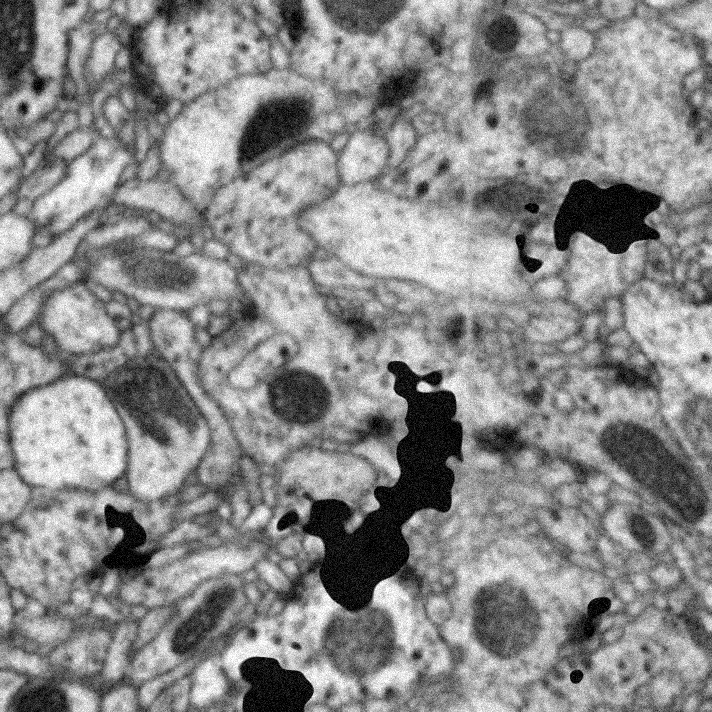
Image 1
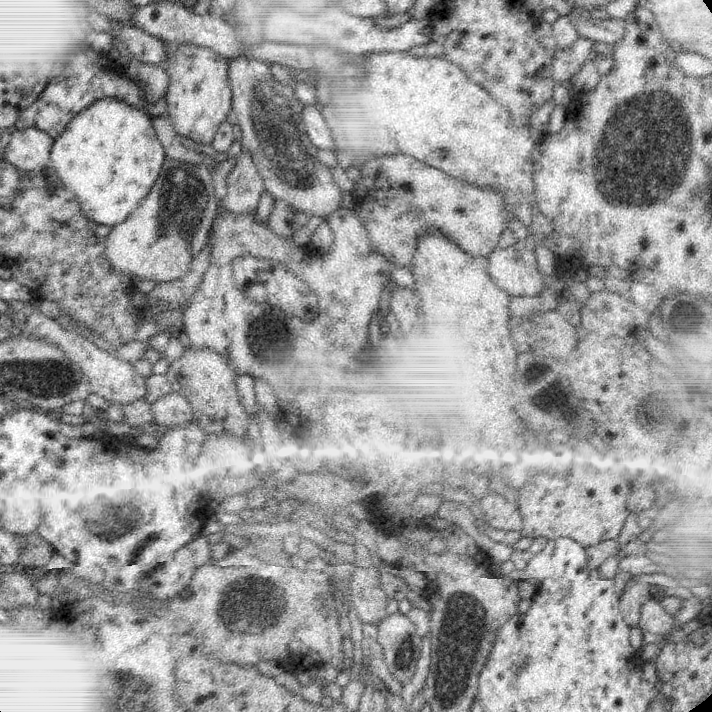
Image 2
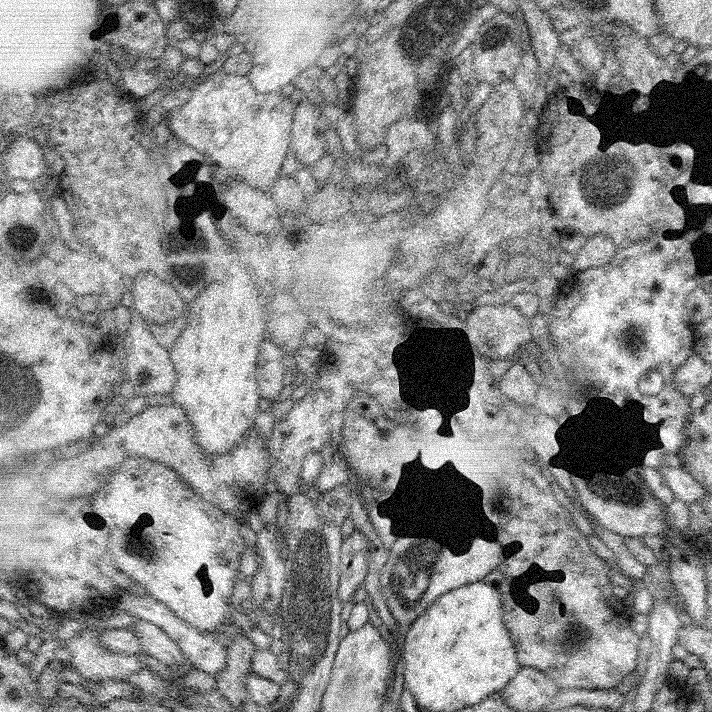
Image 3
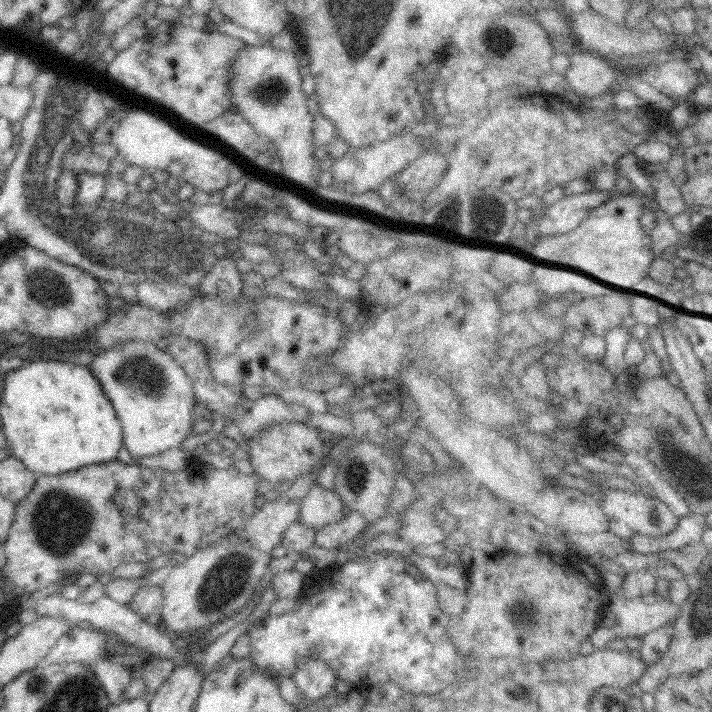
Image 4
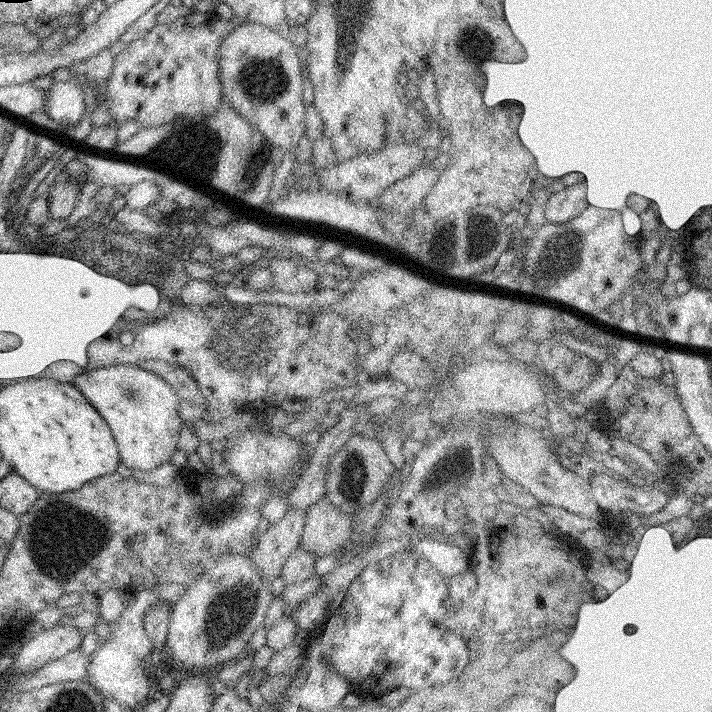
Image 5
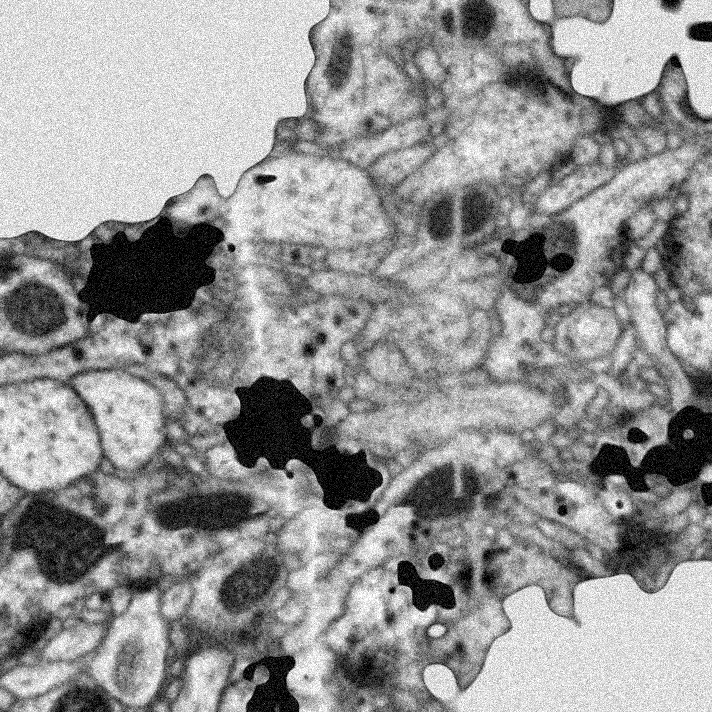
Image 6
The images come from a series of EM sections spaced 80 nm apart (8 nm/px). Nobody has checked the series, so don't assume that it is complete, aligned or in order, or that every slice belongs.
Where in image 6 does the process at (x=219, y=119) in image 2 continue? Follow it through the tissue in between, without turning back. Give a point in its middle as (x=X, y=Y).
(x=25, y=305)

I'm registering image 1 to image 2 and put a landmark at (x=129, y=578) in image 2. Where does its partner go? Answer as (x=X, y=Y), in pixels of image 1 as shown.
(x=409, y=687)

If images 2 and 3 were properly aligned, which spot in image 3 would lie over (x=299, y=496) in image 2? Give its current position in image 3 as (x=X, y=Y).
(x=475, y=260)

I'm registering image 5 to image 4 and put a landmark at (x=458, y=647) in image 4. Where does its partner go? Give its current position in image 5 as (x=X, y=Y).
(x=465, y=632)

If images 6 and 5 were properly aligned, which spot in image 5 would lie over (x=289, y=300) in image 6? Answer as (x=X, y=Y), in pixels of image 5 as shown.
(x=310, y=296)

